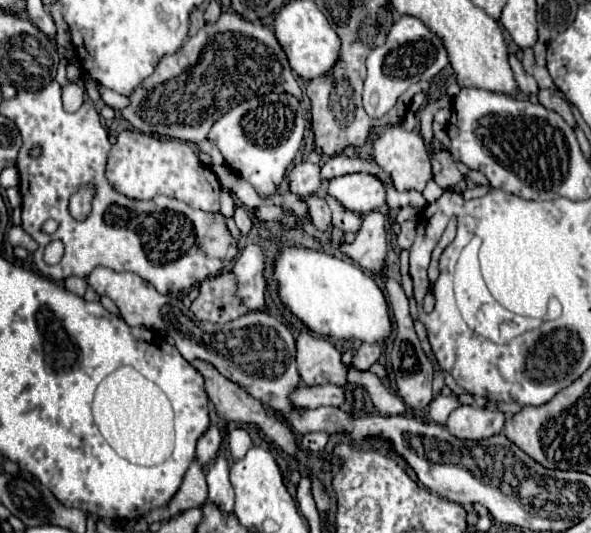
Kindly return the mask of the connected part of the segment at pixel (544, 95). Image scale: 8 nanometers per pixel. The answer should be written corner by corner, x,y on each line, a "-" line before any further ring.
539,89
537,99
539,99
539,103
541,103
543,107
547,107
547,109
559,113
571,127
575,125
575,117
573,117
573,113
571,113
571,107
561,99
559,93
553,93
553,91
549,91
549,89

